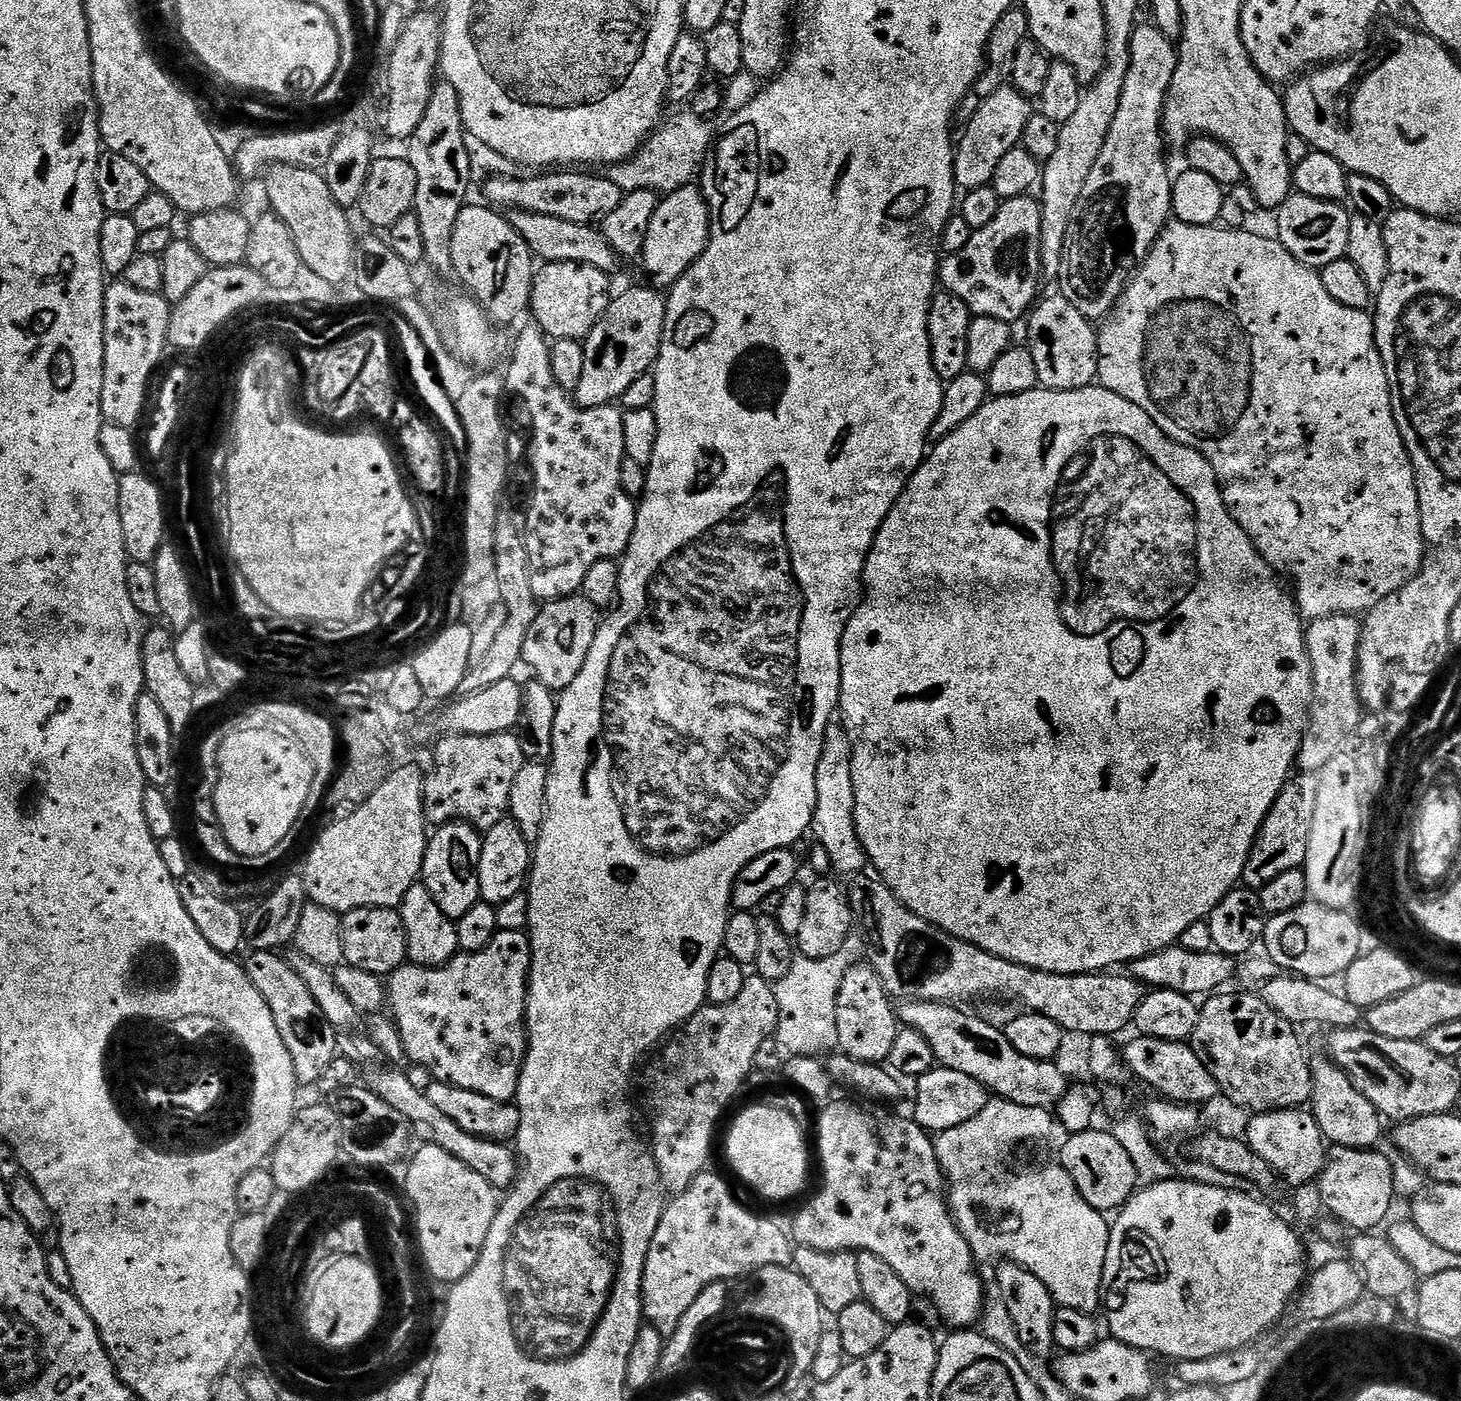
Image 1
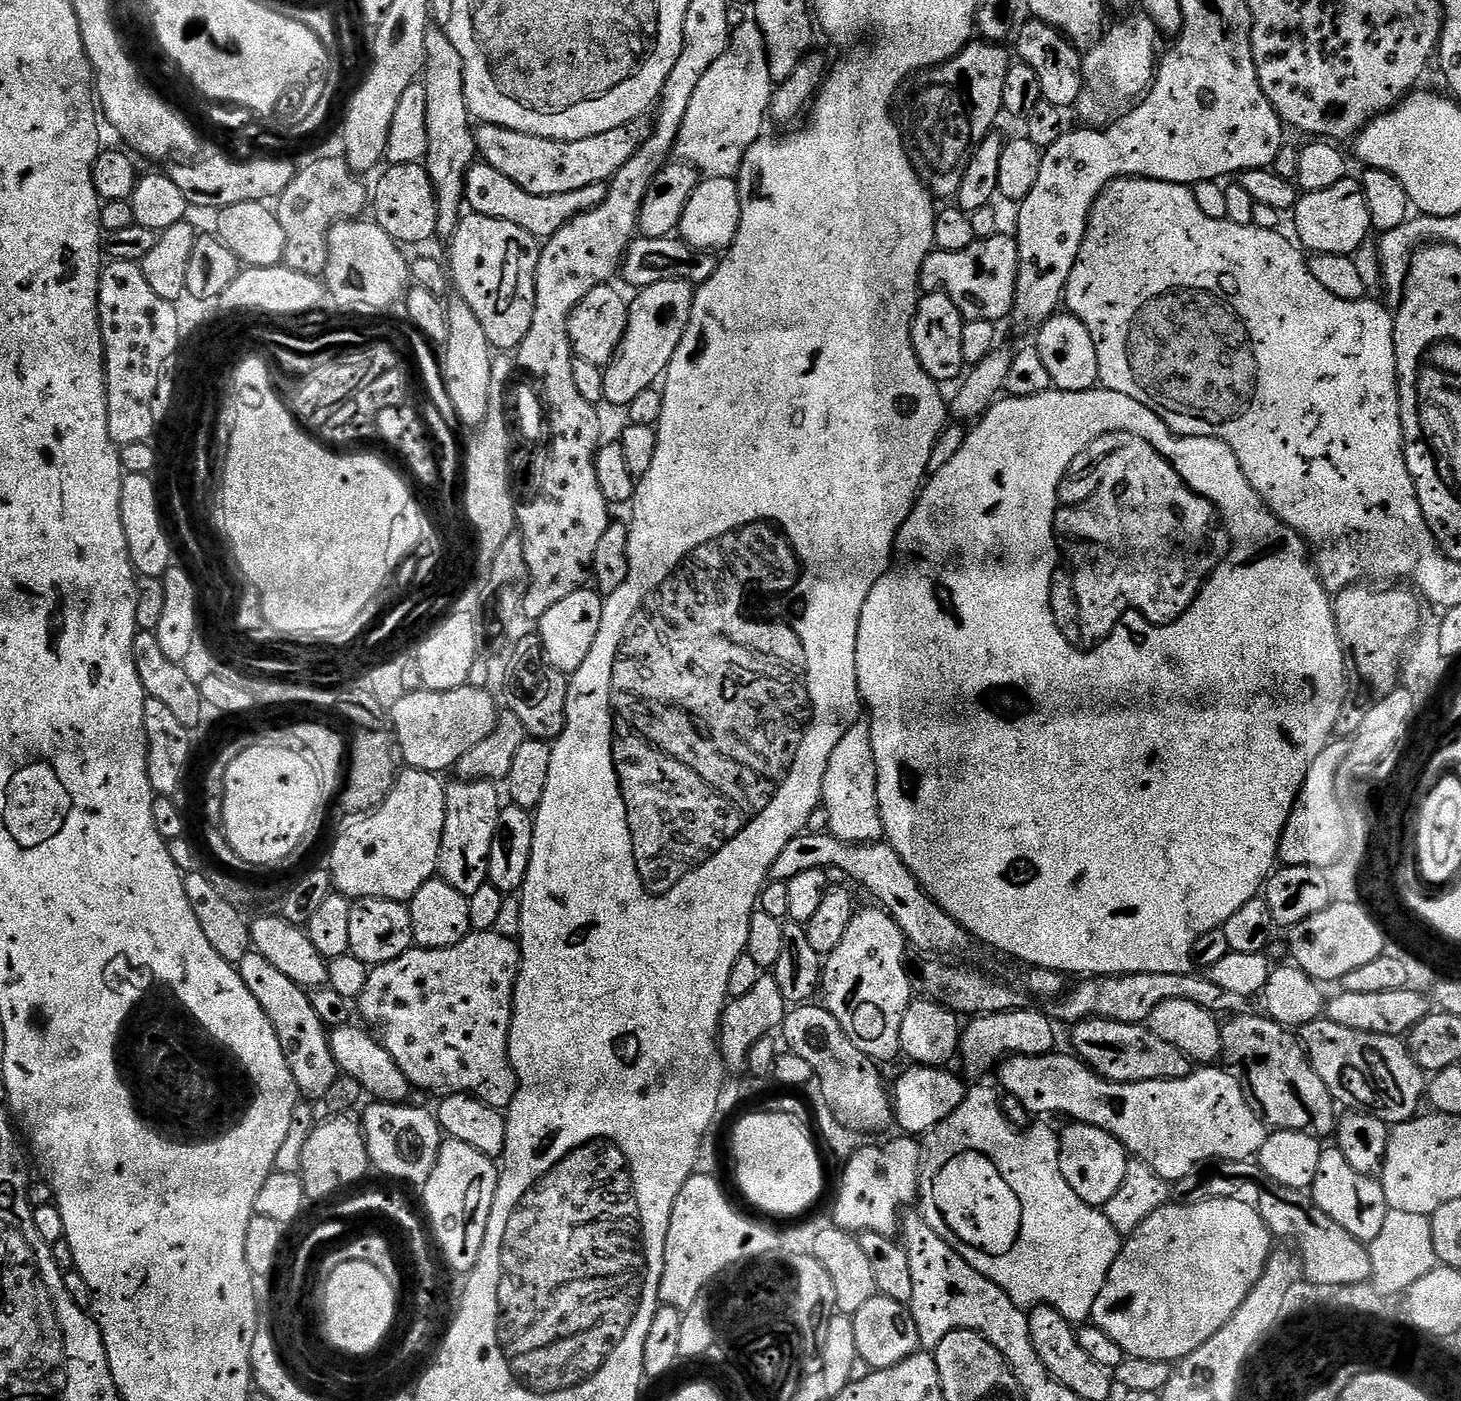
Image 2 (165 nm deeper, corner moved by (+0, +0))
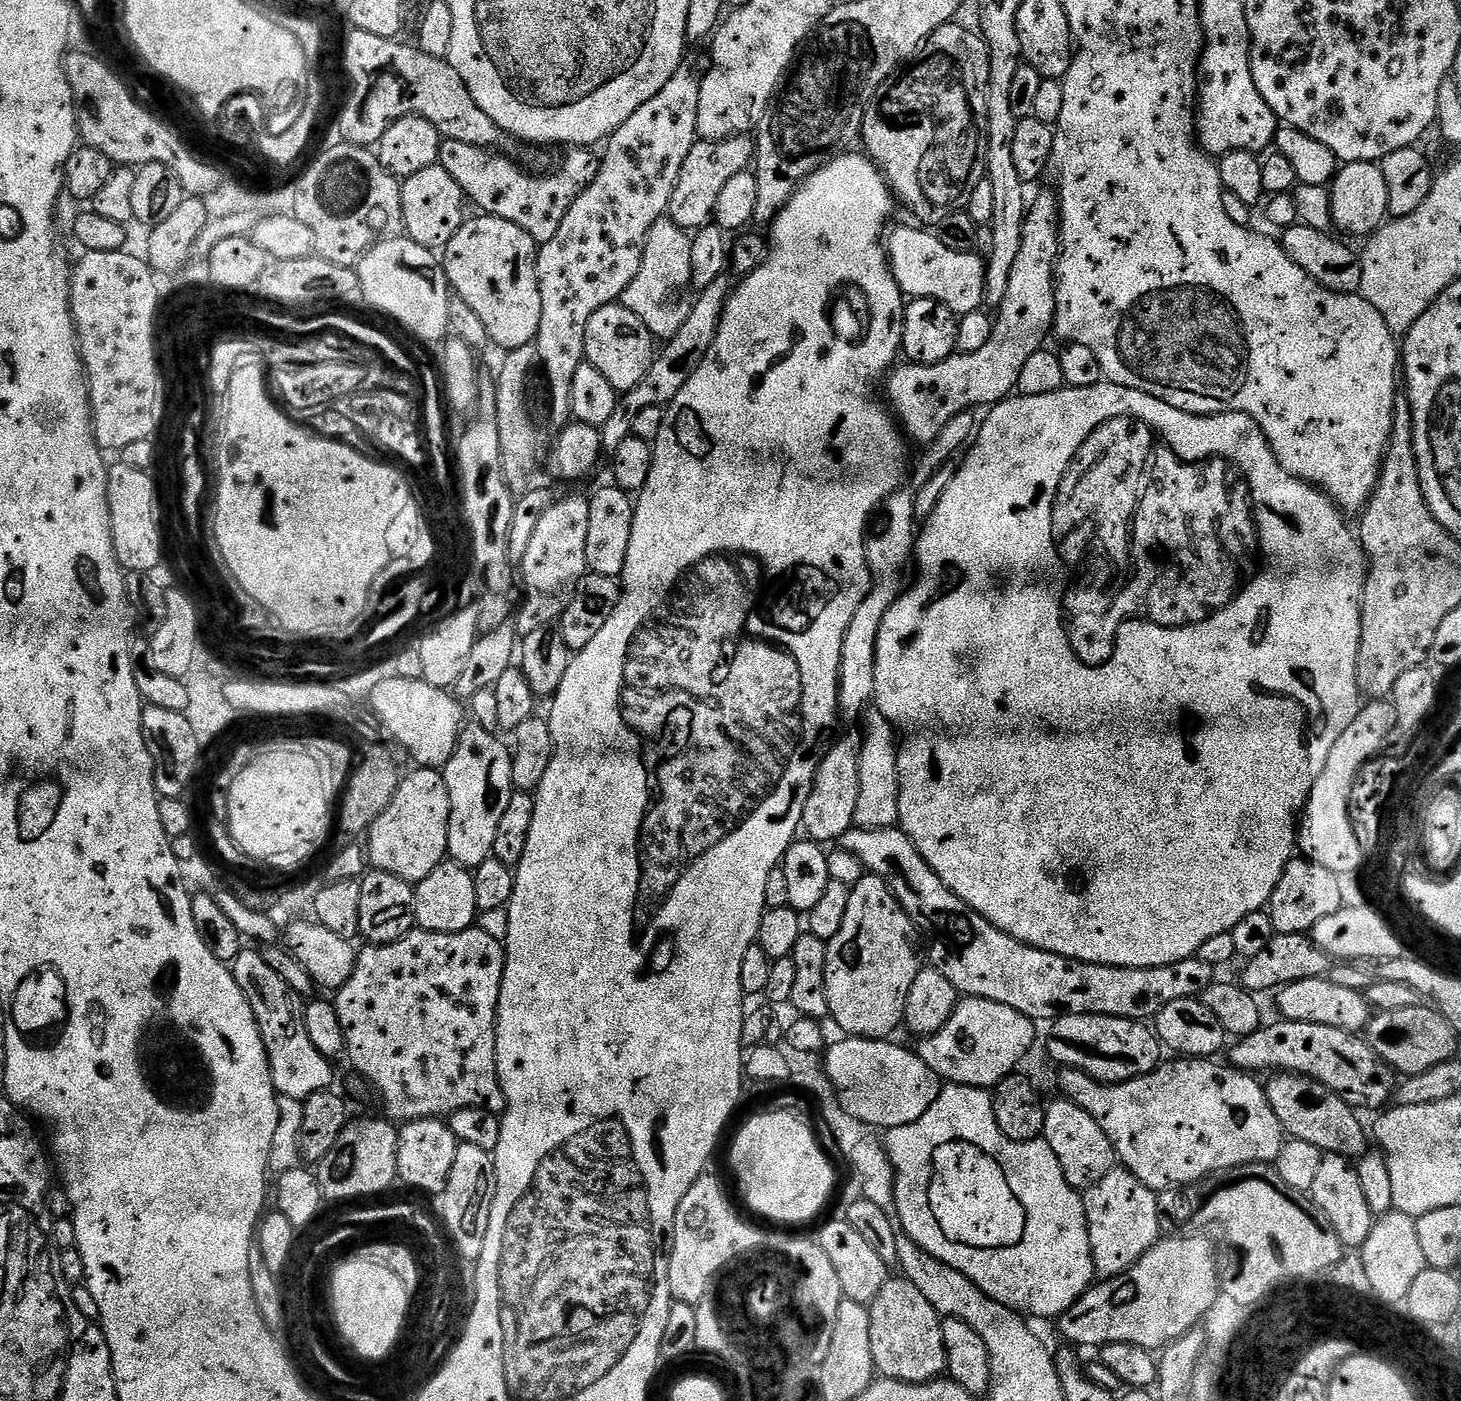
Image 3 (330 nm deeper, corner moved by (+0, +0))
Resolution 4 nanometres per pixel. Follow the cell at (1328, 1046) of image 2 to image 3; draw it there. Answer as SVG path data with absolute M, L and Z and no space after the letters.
M1282 1019L1276 1026L1260 1027L1254 1034L1241 1036L1233 1044L1236 1045L1232 1048L1231 1067L1249 1074L1269 1071L1309 1076L1319 1084L1325 1084L1330 1091L1337 1092L1357 1110L1383 1109L1393 1099L1398 1087L1397 1073L1370 1047L1363 1035L1334 1030L1334 1026Z

